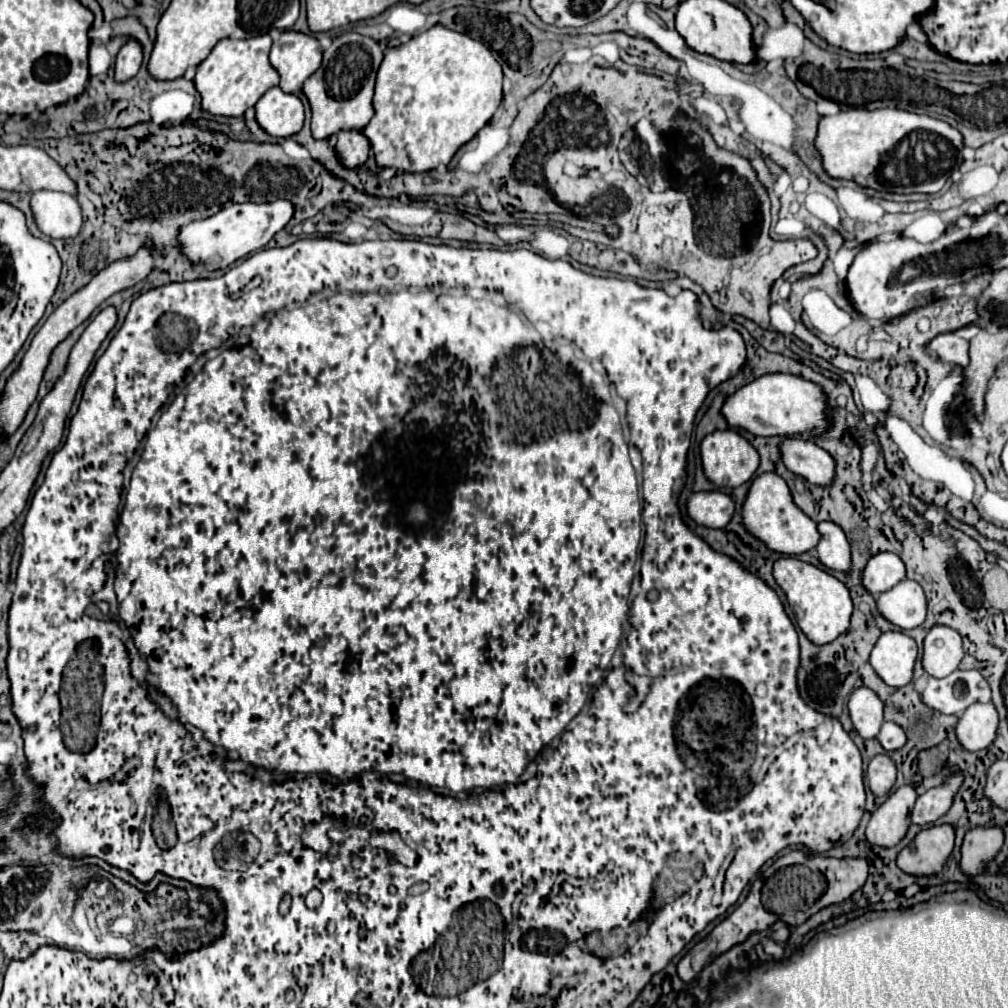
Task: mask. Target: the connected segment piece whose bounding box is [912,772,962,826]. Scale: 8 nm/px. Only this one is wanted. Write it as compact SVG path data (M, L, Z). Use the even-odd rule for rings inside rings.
M952 774L942 786L930 788L926 794L918 796L916 806L912 810L912 822L918 826L926 826L936 822L940 816L944 816L954 800L954 794L958 792L962 784L962 776L960 774Z

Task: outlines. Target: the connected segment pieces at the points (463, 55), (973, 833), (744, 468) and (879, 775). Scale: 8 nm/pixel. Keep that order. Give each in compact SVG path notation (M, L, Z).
M432 26L430 30L426 30L426 32L418 34L418 36L414 36L408 44L402 44L402 46L398 46L398 48L390 48L390 50L386 52L386 56L384 56L384 60L382 60L382 66L380 66L380 70L378 70L378 78L376 78L376 90L374 90L374 102L372 102L372 106L374 106L374 116L372 116L372 120L368 122L368 126L362 130L362 134L368 138L370 150L372 150L374 158L376 158L376 164L378 164L378 166L396 168L396 172L430 172L430 170L438 168L440 164L450 164L450 160L452 160L452 156L456 154L456 150L458 150L460 146L464 146L466 142L470 142L470 140L478 134L478 130L482 130L482 128L488 124L488 120L490 120L490 118L494 116L494 112L498 110L500 102L502 102L502 68L500 68L500 64L494 60L494 56L490 54L490 50L488 50L484 44L472 40L472 38L466 36L466 34L452 32L452 30L444 28L444 26Z
M998 826L974 828L964 836L960 870L964 876L978 876L986 870L1004 844L1004 832Z
M716 430L708 436L704 436L704 440L700 442L700 458L702 458L704 476L716 488L734 488L734 486L748 482L754 476L758 462L760 462L758 452L750 446L750 442L734 430L722 430L722 432Z
M888 754L874 756L866 770L868 786L876 796L886 796L896 782L896 766Z

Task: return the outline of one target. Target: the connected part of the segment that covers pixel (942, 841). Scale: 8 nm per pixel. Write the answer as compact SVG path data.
M932 826L916 834L914 842L898 854L898 868L912 876L940 874L954 850L954 826Z

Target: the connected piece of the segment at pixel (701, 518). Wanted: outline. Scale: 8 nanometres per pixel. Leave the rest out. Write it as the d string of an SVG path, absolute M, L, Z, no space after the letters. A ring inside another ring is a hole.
M716 490L694 492L686 502L686 514L696 524L708 528L724 528L734 514L734 502L730 500L730 496Z

